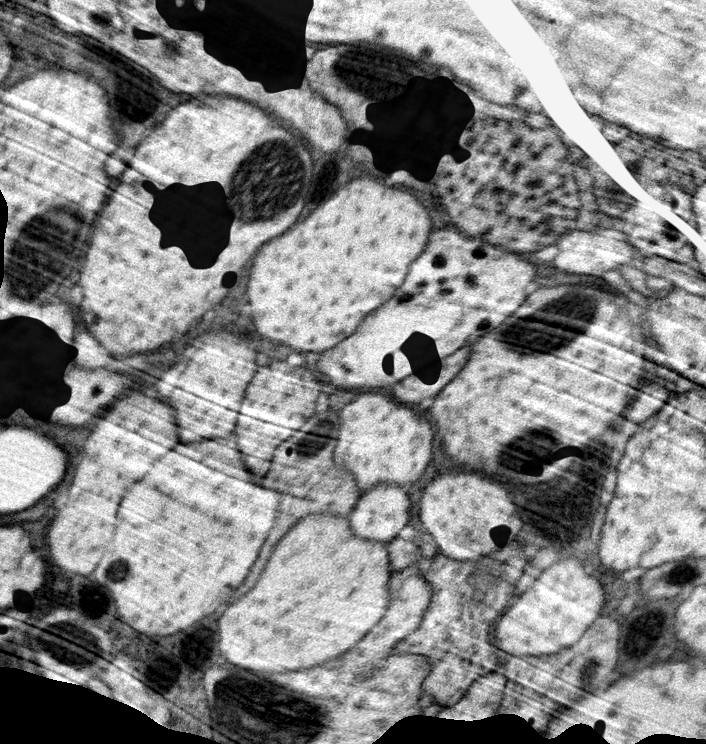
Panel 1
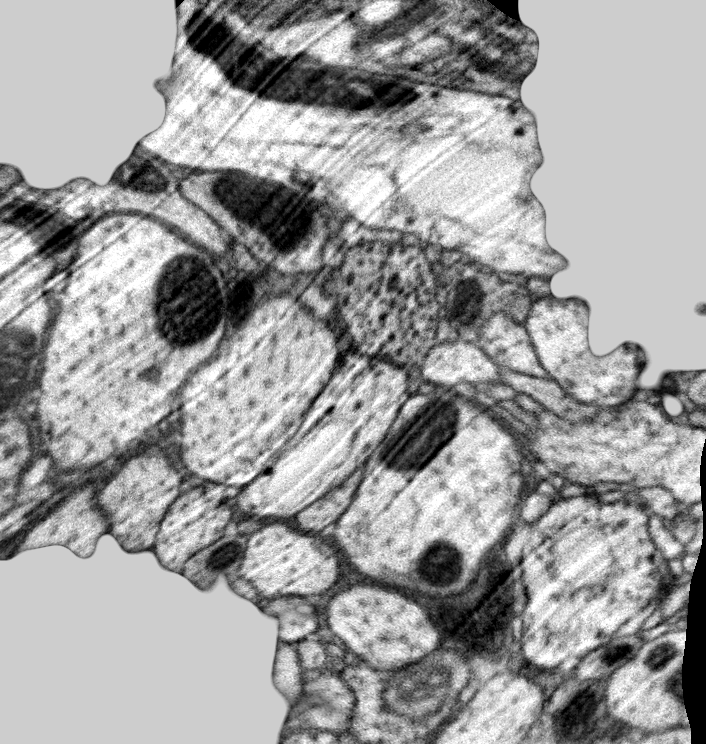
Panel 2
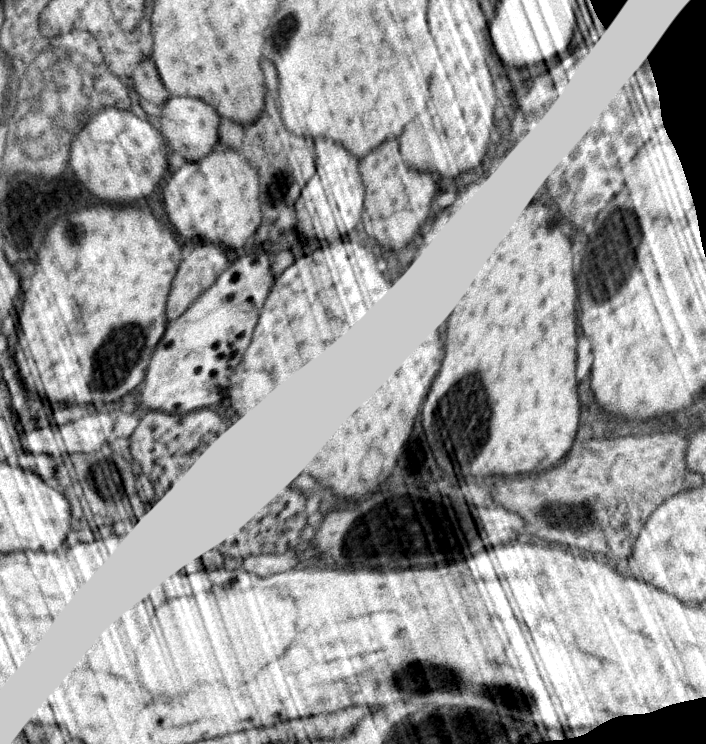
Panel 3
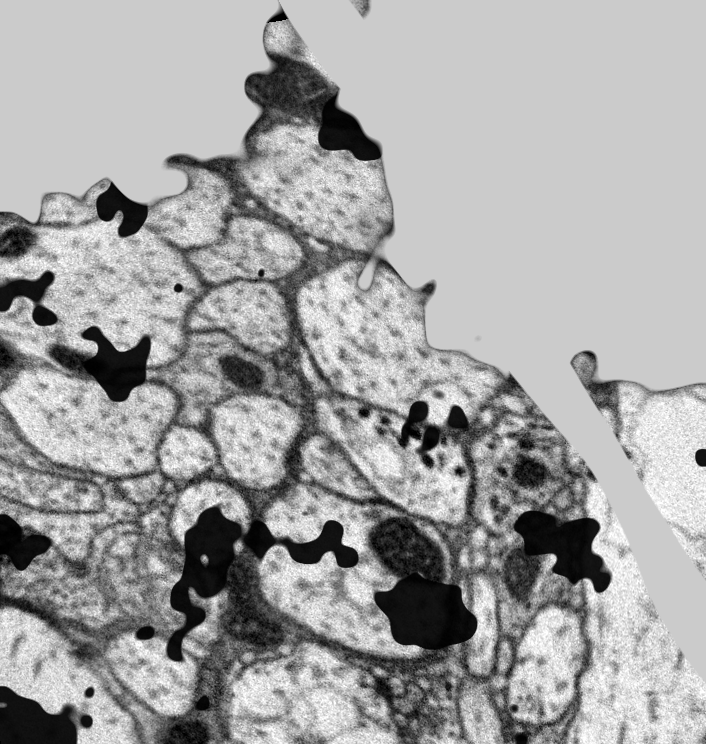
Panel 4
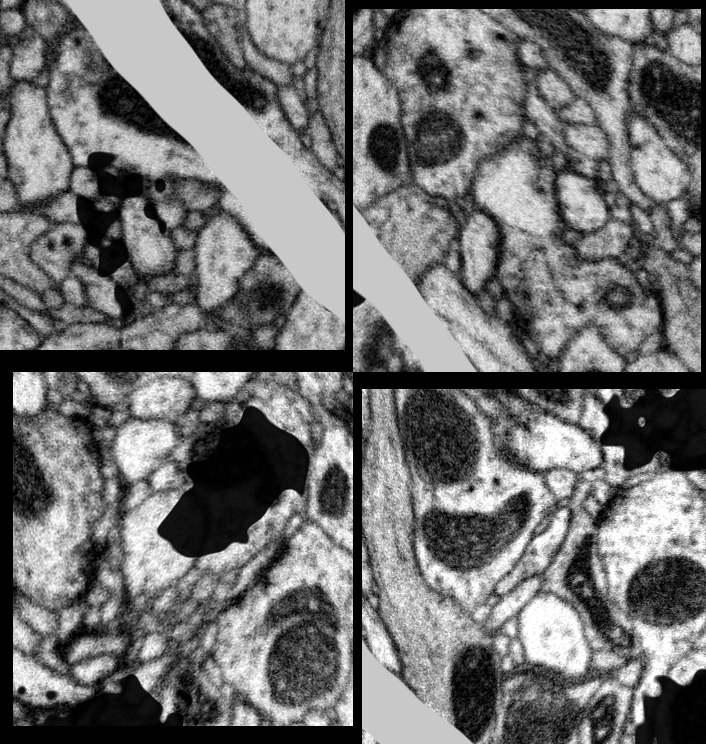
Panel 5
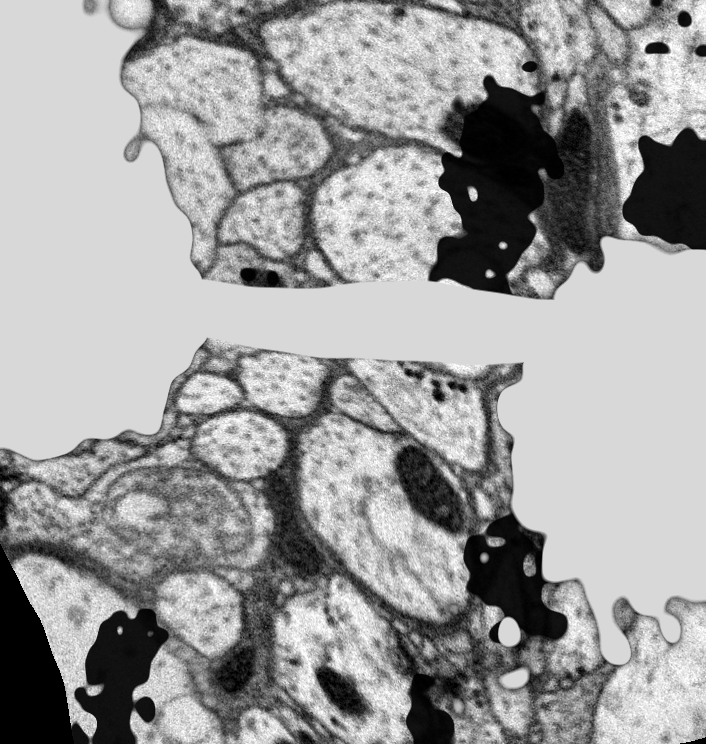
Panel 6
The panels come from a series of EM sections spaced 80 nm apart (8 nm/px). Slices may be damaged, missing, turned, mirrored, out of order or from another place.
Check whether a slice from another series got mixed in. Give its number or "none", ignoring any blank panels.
5

